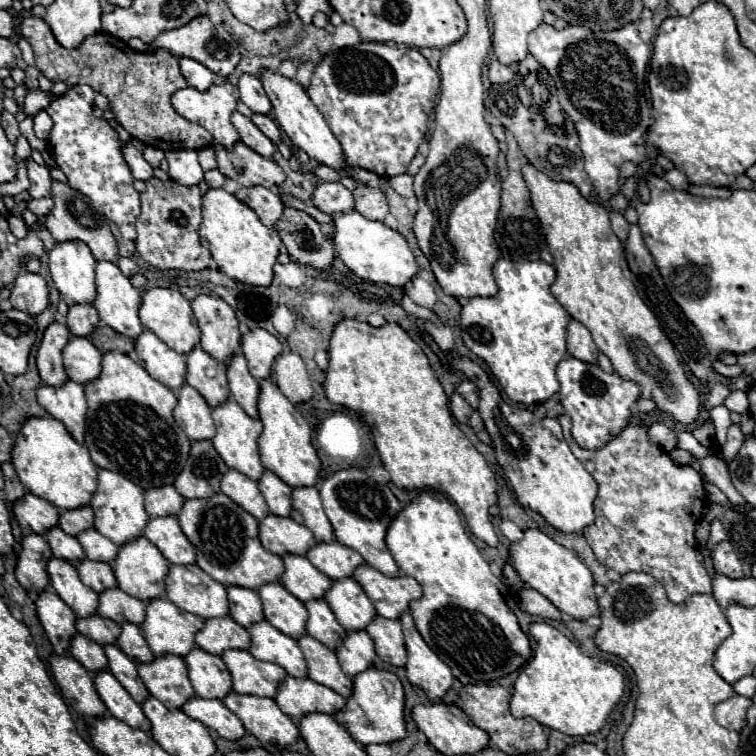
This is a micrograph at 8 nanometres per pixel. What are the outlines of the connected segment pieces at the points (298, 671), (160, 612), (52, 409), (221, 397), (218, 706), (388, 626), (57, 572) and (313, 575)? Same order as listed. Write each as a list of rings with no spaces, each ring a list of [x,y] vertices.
[[[266,619],[248,627],[248,633],[250,633],[250,641],[252,641],[248,651],[256,659],[278,663],[292,677],[308,675],[306,661],[304,661],[304,655],[298,647],[296,639],[292,639],[290,635],[284,635],[282,631],[272,627]]]
[[[156,597],[148,601],[146,619],[140,629],[154,655],[172,653],[184,657],[194,647],[194,633],[202,625],[204,619],[182,611],[166,597]]]
[[[68,379],[60,387],[40,385],[36,389],[36,399],[54,419],[66,425],[66,429],[78,443],[84,441],[86,397],[84,397],[84,387],[80,383]]]
[[[196,345],[186,355],[186,363],[188,363],[186,383],[192,385],[208,401],[210,407],[216,407],[230,397],[226,367],[218,363],[214,357],[210,357],[202,347]]]
[[[192,697],[184,703],[182,711],[188,717],[204,723],[208,729],[216,731],[224,739],[238,739],[246,733],[242,721],[220,699]]]
[[[376,615],[374,621],[366,627],[368,635],[374,641],[376,655],[396,667],[406,665],[406,647],[404,647],[404,637],[402,637],[402,625],[398,619],[386,619]]]
[[[50,557],[46,573],[50,579],[50,587],[78,617],[88,617],[88,613],[96,613],[98,593],[80,581],[78,571],[70,561]]]
[[[282,555],[284,561],[284,573],[280,577],[280,583],[300,601],[320,599],[330,589],[332,579],[318,571],[304,555]]]

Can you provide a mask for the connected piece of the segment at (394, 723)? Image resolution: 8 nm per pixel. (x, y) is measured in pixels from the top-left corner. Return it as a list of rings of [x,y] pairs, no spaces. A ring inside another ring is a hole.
[[[366,669],[362,673],[358,673],[354,679],[354,689],[352,695],[348,697],[348,705],[346,709],[338,711],[334,715],[334,719],[346,727],[346,731],[352,735],[354,741],[362,743],[362,745],[370,745],[370,743],[392,743],[398,741],[406,735],[406,725],[404,725],[404,689],[400,679],[386,669]],[[362,715],[360,721],[350,721],[348,717],[358,719]]]

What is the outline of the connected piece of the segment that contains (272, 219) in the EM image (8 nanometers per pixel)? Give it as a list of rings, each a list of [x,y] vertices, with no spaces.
[[[242,187],[240,191],[234,193],[242,203],[246,203],[250,209],[256,211],[260,221],[268,227],[274,227],[276,221],[280,221],[284,205],[278,193],[266,189],[266,187]]]

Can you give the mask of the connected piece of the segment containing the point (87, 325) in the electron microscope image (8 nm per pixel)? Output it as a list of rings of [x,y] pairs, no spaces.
[[[74,303],[70,305],[68,309],[68,315],[66,315],[66,325],[70,329],[72,335],[90,335],[92,329],[96,327],[98,323],[98,313],[94,309],[92,303]]]

